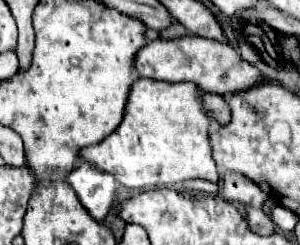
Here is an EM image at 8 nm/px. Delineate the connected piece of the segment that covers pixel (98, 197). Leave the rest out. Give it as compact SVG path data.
M83 162L81 168L67 174L65 182L75 190L83 208L97 222L103 222L115 196L115 178L101 174L101 170L89 166L89 162Z

